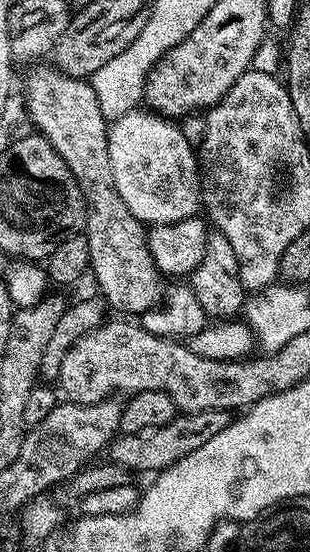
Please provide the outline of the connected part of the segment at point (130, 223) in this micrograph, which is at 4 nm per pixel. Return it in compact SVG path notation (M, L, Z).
M34 64L25 71L26 74L26 112L33 129L47 138L60 152L60 160L68 164L68 172L76 180L80 192L84 196L86 205L86 225L84 233L88 240L88 252L90 253L89 273L94 274L94 282L98 285L97 293L104 299L105 305L111 311L123 310L123 315L141 316L153 310L161 303L164 297L164 278L158 273L156 264L150 255L150 249L146 243L147 227L132 212L128 212L128 204L120 200L120 192L116 192L116 180L112 176L112 159L108 156L108 123L100 112L100 102L96 100L96 94L89 81L85 78L73 78L53 64Z

